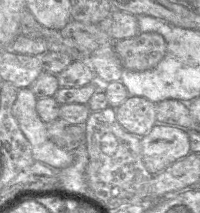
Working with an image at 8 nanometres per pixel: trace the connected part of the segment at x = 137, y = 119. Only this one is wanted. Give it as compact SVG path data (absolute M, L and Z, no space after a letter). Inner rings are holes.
M129 96L115 109L116 119L124 130L143 137L157 123L155 105L146 98Z

